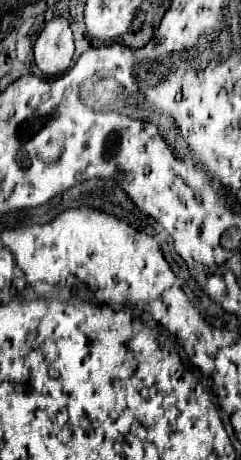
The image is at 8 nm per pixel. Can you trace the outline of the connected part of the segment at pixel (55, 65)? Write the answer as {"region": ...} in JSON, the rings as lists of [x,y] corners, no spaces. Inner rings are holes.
{"region":[[[51,20],[40,32],[33,47],[35,64],[45,74],[59,74],[69,68],[75,44],[73,44],[73,32],[69,28],[67,20]],[[39,46],[43,54],[39,52]]]}

